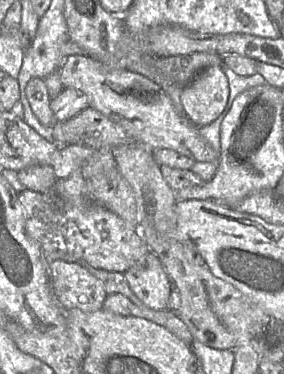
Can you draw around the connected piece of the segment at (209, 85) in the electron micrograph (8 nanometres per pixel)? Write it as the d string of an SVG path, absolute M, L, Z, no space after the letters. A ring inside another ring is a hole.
M222 63L203 70L181 90L184 114L198 128L215 121L227 105L229 85L224 67Z

